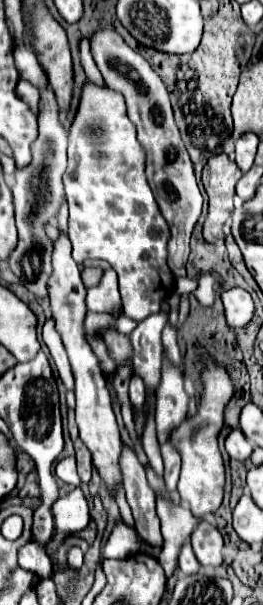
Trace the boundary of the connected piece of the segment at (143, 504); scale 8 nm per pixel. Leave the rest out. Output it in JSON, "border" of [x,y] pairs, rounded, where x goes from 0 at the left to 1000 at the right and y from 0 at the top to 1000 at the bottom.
{"border":[[[468,732],[468,752],[452,752],[452,762],[452,772],[468,779],[468,802],[483,812],[483,831],[498,835],[513,858],[513,874],[567,901],[612,901],[620,891],[589,848],[589,812],[567,805],[551,775],[529,765],[506,739]]]}

